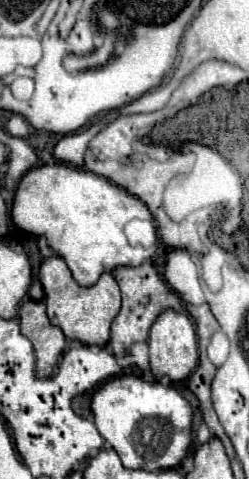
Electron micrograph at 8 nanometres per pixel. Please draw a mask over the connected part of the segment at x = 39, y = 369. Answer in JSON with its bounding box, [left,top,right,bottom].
[20,300,66,378]

